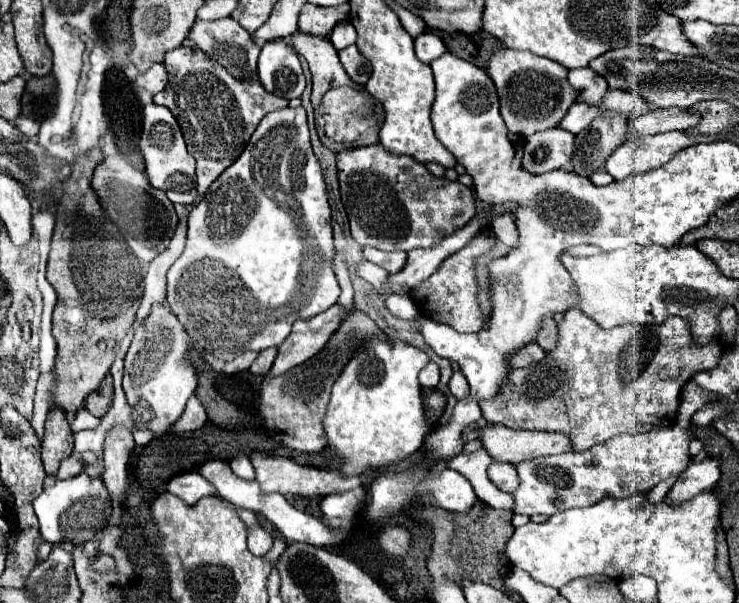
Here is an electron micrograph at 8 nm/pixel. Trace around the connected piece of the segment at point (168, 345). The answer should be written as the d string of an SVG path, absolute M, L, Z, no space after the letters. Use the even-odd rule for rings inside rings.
M168 304L156 306L136 330L124 362L124 392L132 406L130 418L138 430L150 430L156 438L164 436L184 412L198 384L196 370L188 360L188 348L186 328L172 316ZM148 342L152 342L152 346L148 346Z

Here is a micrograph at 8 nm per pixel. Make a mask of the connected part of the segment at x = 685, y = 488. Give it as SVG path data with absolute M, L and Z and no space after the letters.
M704 458L702 462L692 462L680 476L680 480L672 486L668 498L682 502L688 500L700 490L712 488L720 480L720 460L718 458Z

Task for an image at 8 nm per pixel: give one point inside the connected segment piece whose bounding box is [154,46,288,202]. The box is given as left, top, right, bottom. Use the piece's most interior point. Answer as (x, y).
(218, 113)

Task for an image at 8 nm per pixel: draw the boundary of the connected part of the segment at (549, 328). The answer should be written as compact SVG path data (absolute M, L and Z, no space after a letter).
M546 318L542 322L542 328L540 328L540 334L538 334L538 344L544 348L544 350L554 350L556 348L556 336L558 336L558 326L552 318Z

